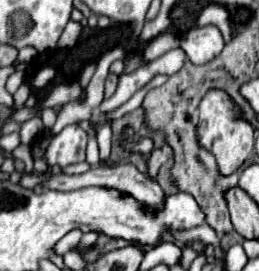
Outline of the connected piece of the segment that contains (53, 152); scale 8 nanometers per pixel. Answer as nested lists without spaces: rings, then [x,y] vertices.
[[[68,125],[62,129],[62,133],[52,137],[48,145],[46,161],[56,163],[60,167],[82,163],[86,159],[86,141],[88,141],[88,133],[82,127]]]

